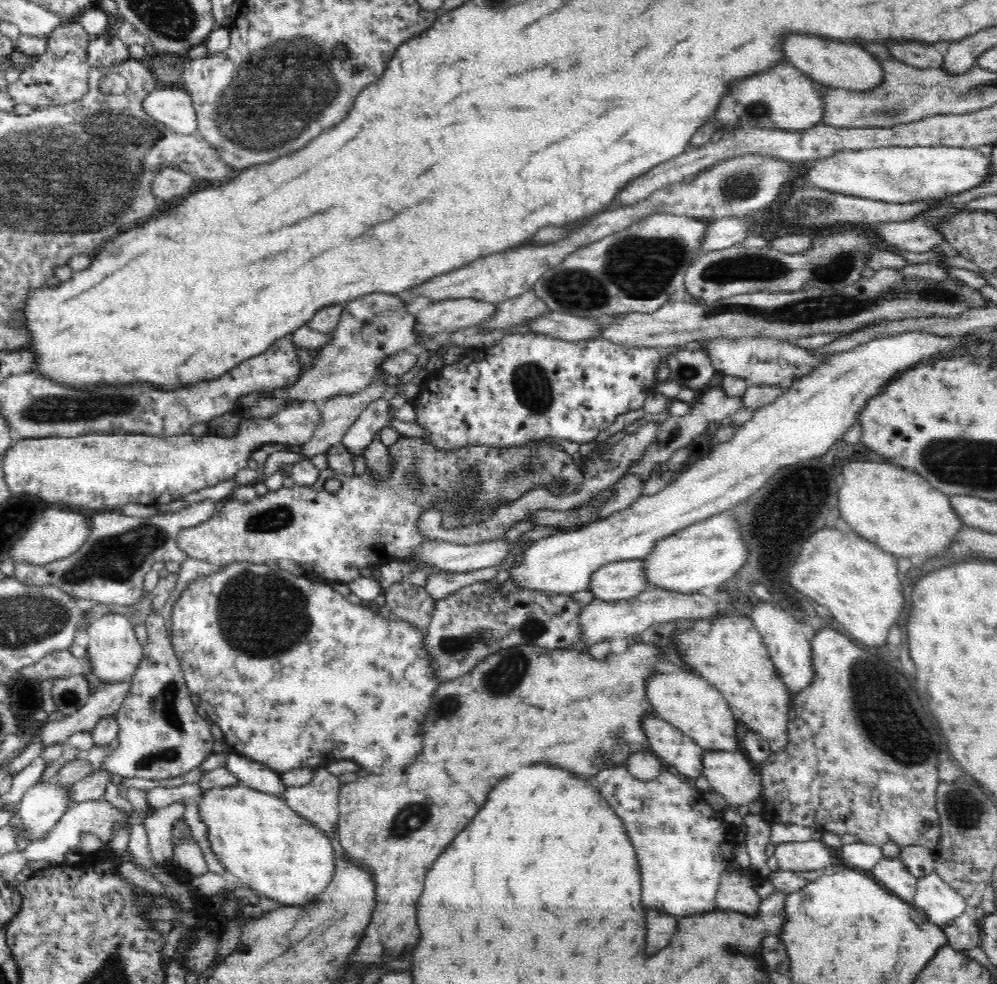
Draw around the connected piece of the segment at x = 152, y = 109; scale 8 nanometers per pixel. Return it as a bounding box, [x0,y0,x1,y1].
[141,88,197,134]

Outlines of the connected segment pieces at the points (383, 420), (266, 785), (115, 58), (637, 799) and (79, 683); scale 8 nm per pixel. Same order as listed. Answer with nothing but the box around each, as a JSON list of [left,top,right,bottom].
[[342,396,390,462],[225,752,287,796],[88,33,131,67],[596,766,737,918],[51,675,90,716]]

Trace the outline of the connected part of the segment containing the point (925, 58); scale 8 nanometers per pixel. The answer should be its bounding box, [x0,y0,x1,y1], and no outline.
[888,44,943,71]

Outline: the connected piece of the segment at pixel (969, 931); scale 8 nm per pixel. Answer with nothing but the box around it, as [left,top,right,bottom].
[942,912,981,951]

